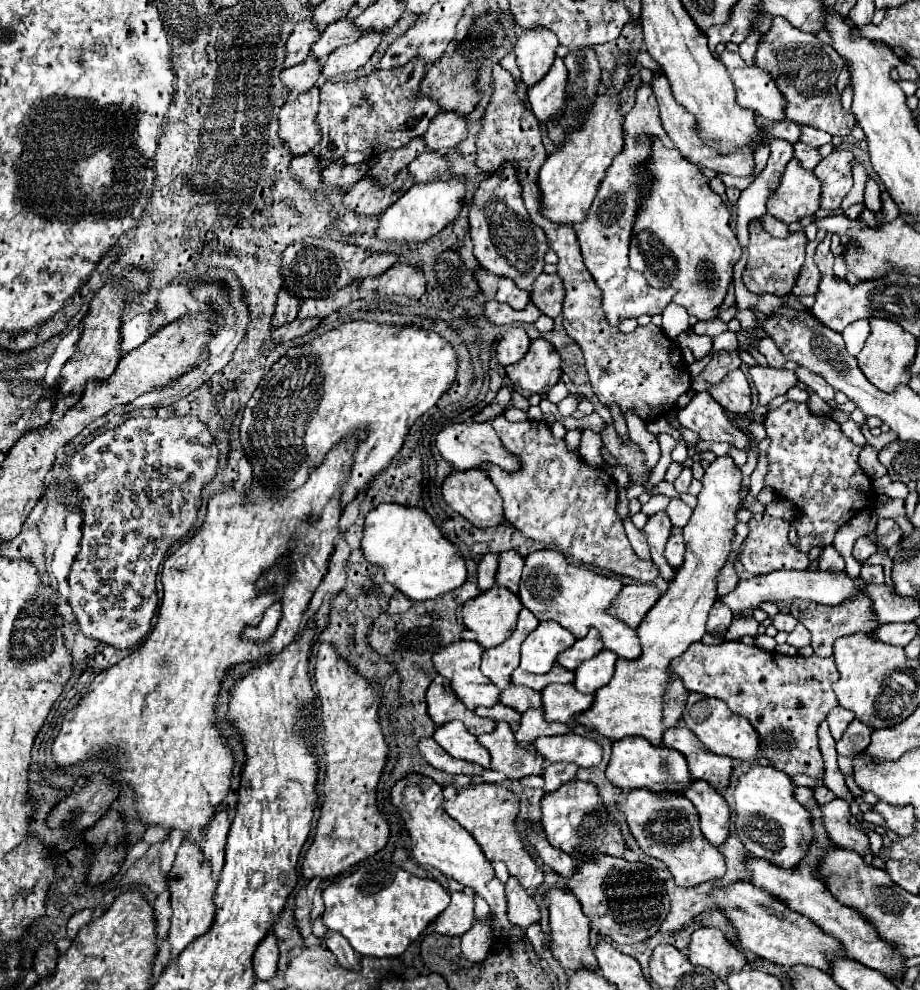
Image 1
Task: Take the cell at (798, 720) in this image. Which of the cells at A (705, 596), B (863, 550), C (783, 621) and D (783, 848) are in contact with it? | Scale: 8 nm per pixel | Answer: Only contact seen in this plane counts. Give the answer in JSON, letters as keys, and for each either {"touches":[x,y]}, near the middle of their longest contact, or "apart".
{"A":{"touches":[675,671]},"B":"apart","C":"apart","D":{"touches":[782,771]}}

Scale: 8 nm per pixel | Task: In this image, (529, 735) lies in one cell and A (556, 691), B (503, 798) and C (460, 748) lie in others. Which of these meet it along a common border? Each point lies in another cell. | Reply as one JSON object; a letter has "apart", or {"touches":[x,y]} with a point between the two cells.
{"A":{"touches":[551,721]},"B":"apart","C":"apart"}

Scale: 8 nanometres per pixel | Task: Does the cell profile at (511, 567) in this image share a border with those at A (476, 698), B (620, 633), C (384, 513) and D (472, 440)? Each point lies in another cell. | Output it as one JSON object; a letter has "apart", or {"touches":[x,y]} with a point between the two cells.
{"A":"apart","B":{"touches":[520,575]},"C":"apart","D":"apart"}

